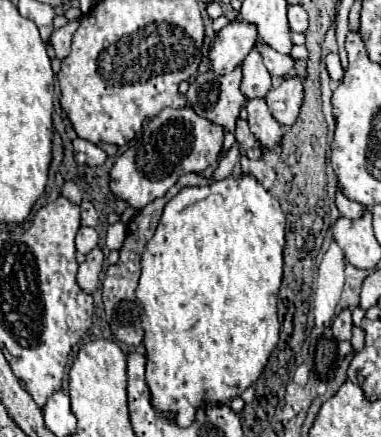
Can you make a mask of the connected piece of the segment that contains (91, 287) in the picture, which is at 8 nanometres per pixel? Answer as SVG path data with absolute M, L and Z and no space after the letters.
M96 247L94 251L90 251L86 255L86 261L80 265L78 275L76 275L76 283L78 283L78 287L84 293L90 293L92 295L98 289L98 275L102 271L102 261L104 261L104 255Z

